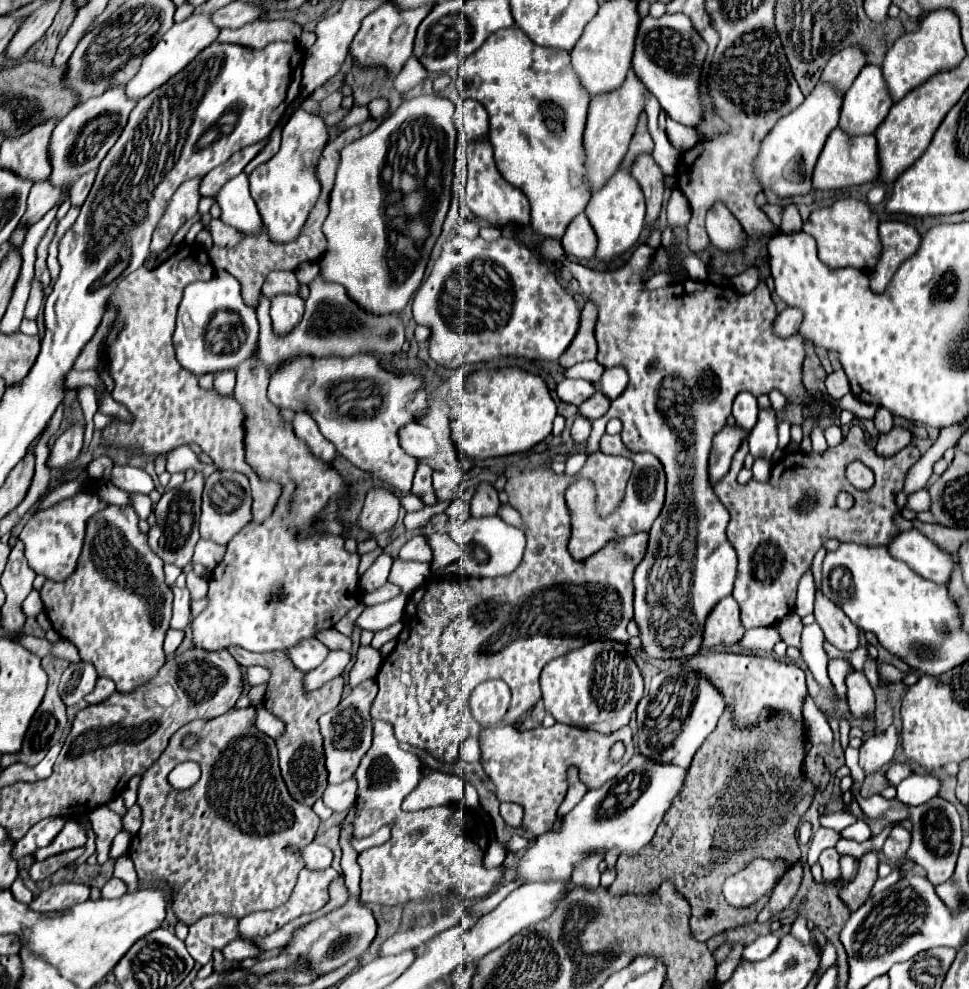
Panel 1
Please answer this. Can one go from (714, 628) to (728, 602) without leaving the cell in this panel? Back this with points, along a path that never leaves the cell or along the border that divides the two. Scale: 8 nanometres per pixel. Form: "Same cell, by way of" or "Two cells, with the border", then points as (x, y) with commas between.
Same cell, by way of (721, 629)

